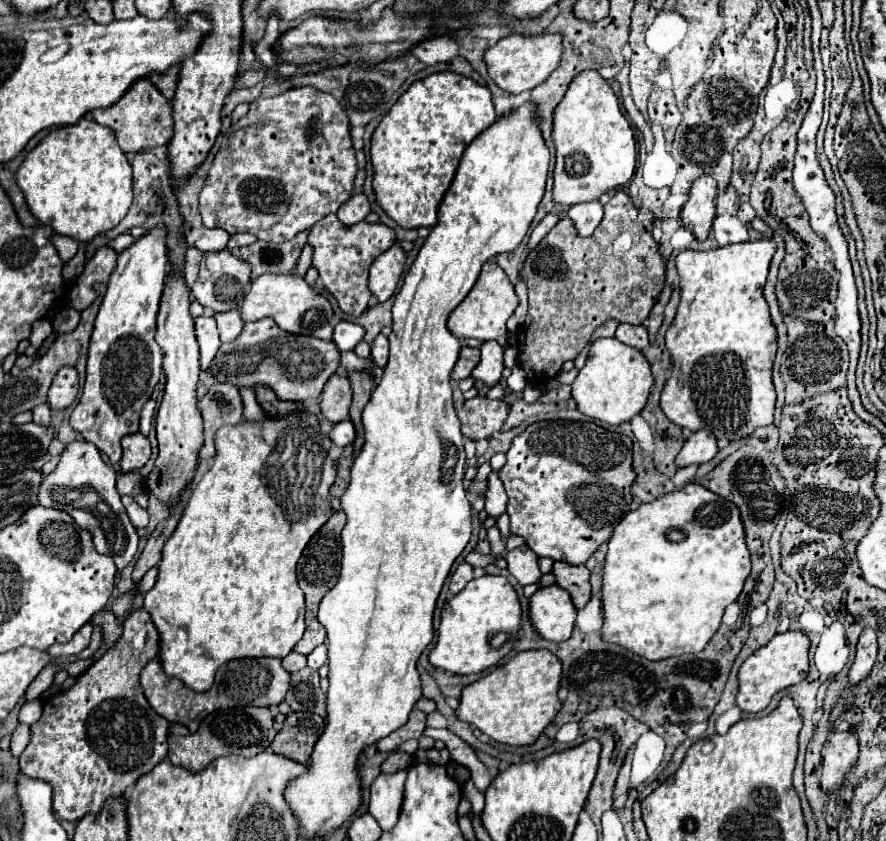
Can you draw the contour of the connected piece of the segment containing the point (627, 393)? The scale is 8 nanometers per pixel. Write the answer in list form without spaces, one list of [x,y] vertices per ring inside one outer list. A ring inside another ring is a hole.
[[[616,337],[596,339],[590,347],[586,365],[572,383],[572,399],[576,401],[580,413],[610,425],[620,425],[644,409],[652,385],[654,377],[650,373],[648,361],[638,349],[620,343]]]

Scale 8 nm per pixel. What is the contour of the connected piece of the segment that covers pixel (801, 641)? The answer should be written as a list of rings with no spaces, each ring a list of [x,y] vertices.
[[[786,631],[774,635],[764,647],[754,651],[738,671],[736,705],[746,713],[758,713],[766,709],[774,693],[800,683],[808,675],[808,647],[810,639],[802,631]]]

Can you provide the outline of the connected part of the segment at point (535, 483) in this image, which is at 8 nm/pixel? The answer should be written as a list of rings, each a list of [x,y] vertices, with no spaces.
[[[538,421],[526,427],[506,453],[506,463],[498,471],[508,493],[508,515],[512,533],[526,539],[528,547],[538,557],[584,565],[588,557],[610,539],[612,529],[630,511],[630,485],[636,479],[632,471],[632,439],[608,431],[596,423],[584,421]]]

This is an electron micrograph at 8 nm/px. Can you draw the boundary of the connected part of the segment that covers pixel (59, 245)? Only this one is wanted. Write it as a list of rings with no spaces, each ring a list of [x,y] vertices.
[[[58,233],[52,235],[52,243],[54,243],[54,247],[56,247],[56,251],[58,251],[62,261],[70,261],[76,255],[76,251],[78,251],[78,241],[62,237]]]

